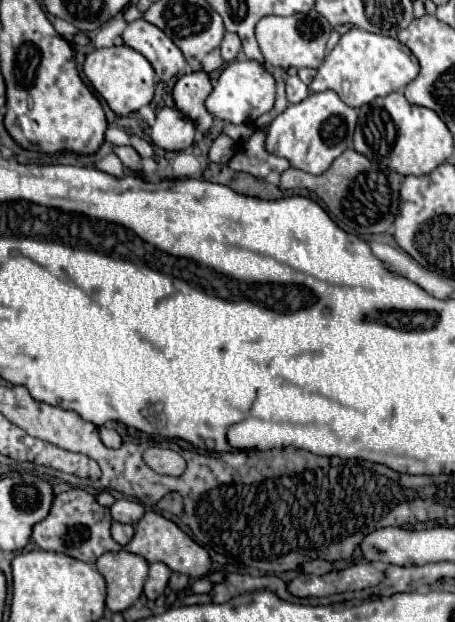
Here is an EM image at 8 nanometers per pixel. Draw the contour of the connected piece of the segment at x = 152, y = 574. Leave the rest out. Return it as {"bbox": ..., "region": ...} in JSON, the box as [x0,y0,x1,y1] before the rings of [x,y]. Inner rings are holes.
{"bbox":[144,563,170,599],"region":[[[152,563],[148,571],[148,579],[144,583],[144,595],[148,599],[156,599],[160,593],[164,593],[170,579],[170,569],[164,563]]]}

